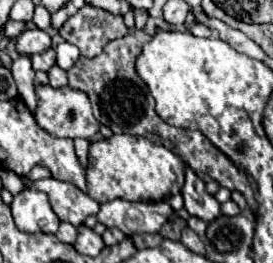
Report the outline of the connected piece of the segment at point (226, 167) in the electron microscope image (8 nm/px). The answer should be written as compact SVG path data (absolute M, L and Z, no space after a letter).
M131 32L123 38L111 40L103 52L95 58L85 58L81 56L71 70L67 70L69 76L69 86L75 86L77 90L87 90L91 104L93 104L93 114L95 118L103 124L109 126L115 134L133 134L133 136L143 136L151 142L157 142L177 156L181 156L193 170L209 172L213 180L217 180L221 186L229 190L239 190L245 194L247 204L257 210L257 200L255 200L255 190L247 178L247 174L237 170L237 166L215 146L211 144L203 134L197 130L185 130L185 128L175 128L167 122L163 122L155 108L153 108L153 96L149 94L145 82L139 78L135 72L135 58L139 50L143 48L143 40L137 32Z

